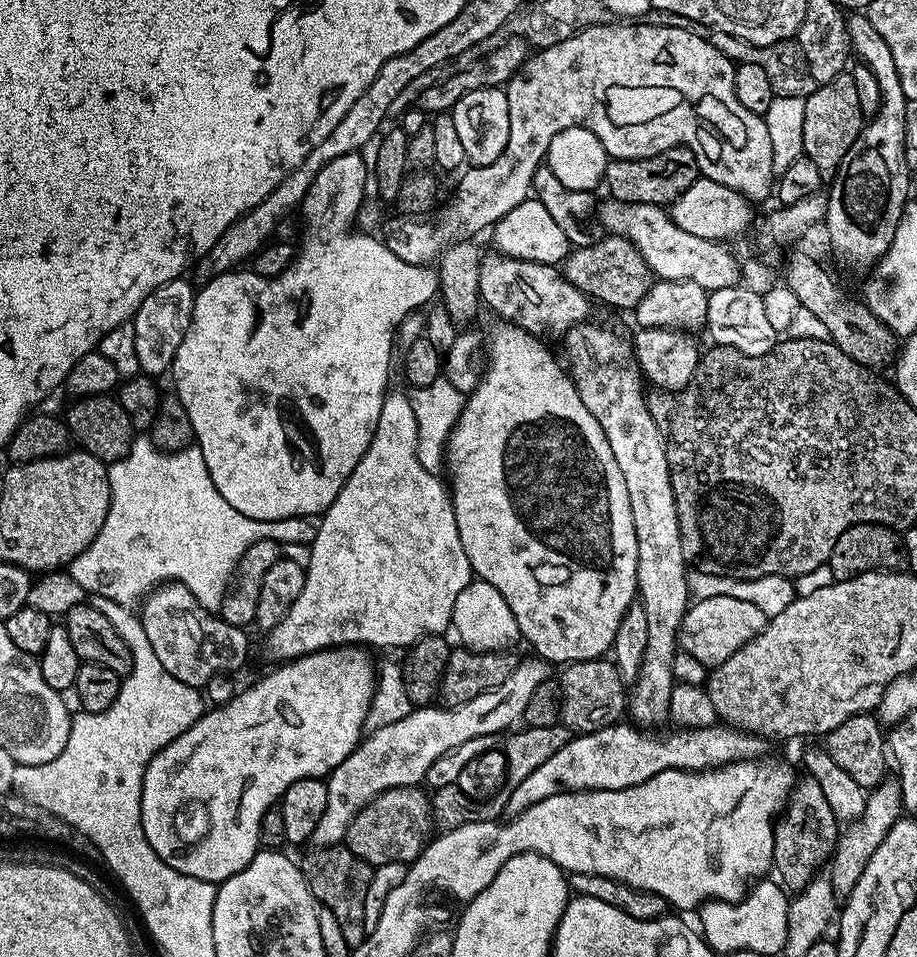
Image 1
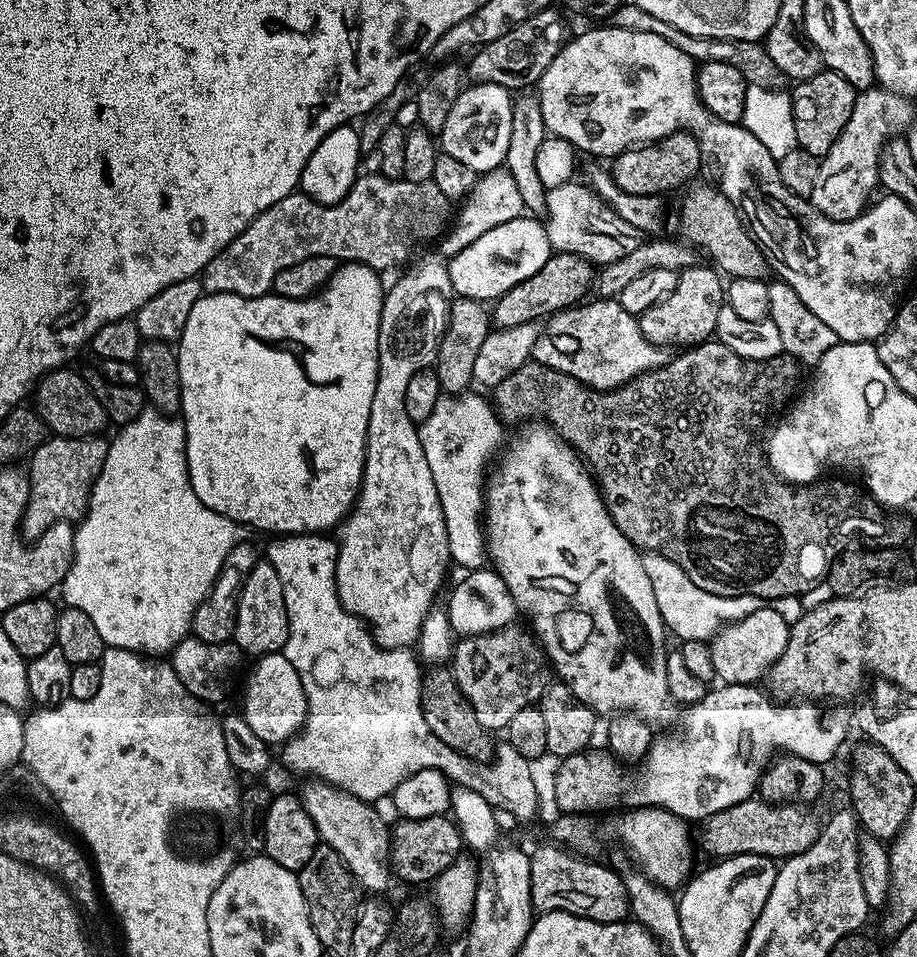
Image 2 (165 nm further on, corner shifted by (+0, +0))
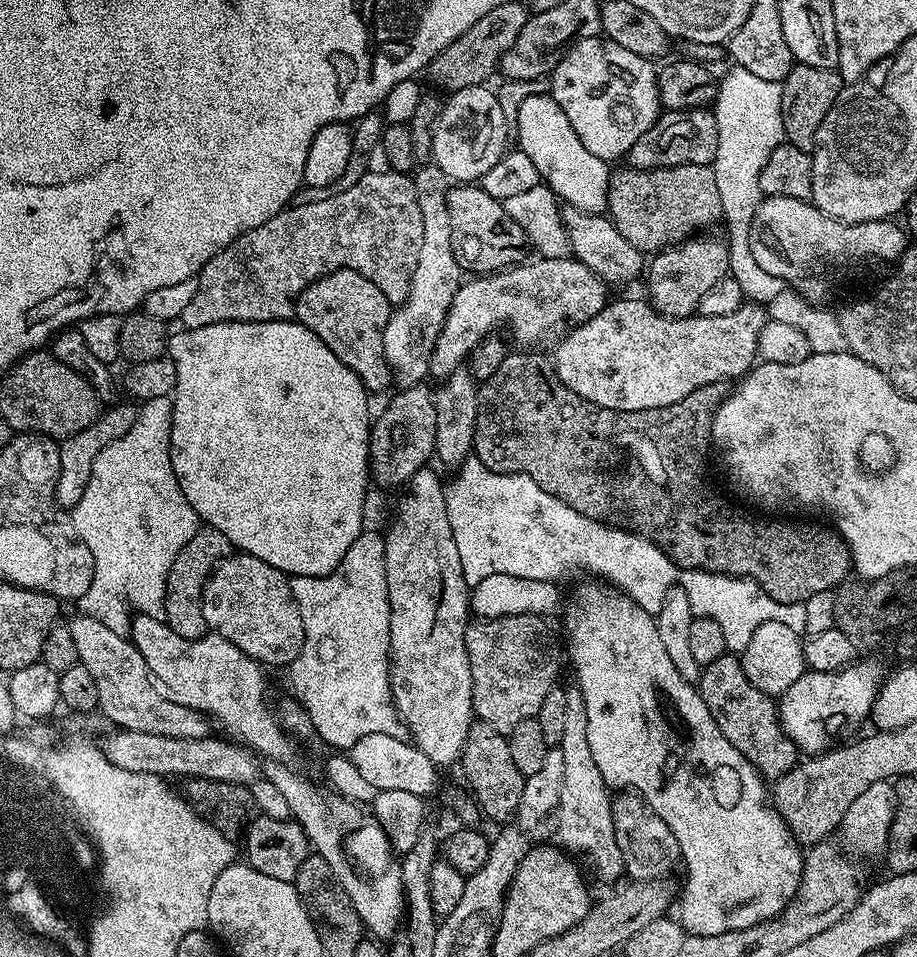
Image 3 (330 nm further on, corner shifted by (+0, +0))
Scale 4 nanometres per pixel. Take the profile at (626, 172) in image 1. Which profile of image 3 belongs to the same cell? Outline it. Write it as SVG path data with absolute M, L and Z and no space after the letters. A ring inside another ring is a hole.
M687 108L681 112L665 111L657 116L656 121L634 142L628 151L626 160L631 167L642 170L655 168L673 168L691 164L711 165L718 150L718 122L715 111L708 108Z

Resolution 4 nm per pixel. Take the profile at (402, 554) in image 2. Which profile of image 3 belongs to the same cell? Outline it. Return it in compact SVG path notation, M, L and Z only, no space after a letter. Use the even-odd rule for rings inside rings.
M424 162L415 169L410 182L416 191L418 210L422 210L422 247L418 250L418 262L414 266L408 296L404 303L393 311L384 331L384 357L392 367L395 383L400 388L412 388L425 379L424 375L426 377L429 375L432 367L432 351L438 342L438 334L450 310L450 302L462 283L462 269L454 258L454 246L450 242L450 214L446 210L446 198L450 187L448 177L435 162Z

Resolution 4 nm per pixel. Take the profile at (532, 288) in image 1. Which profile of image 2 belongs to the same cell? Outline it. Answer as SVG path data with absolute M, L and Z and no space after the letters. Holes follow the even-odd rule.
M596 298L593 301L593 304L584 302L558 312L543 325L532 351L535 363L570 374L570 378L595 388L597 392L620 388L637 376L654 372L668 363L669 353L657 348L646 338L646 334L642 334L639 319L628 313L619 299Z

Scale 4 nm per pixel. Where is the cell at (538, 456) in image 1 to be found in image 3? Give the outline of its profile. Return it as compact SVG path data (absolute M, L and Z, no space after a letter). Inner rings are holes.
M592 582L596 584L584 584L576 592L576 597L572 600L572 605L567 608L563 613L564 616L564 632L568 635L568 648L566 644L566 656L572 659L572 668L576 671L576 680L574 680L575 687L580 689L582 694L582 702L586 702L586 738L590 741L590 754L594 754L594 763L598 765L598 770L602 773L602 778L608 783L609 789L612 790L631 790L636 793L637 796L644 799L645 804L651 808L654 814L658 814L658 818L662 818L662 822L666 822L666 826L670 826L670 834L674 834L674 838L678 842L680 847L680 859L682 861L682 868L688 871L688 885L684 888L684 893L679 893L678 896L678 908L680 904L680 913L678 913L678 919L684 928L688 932L694 934L726 934L730 930L742 930L743 928L749 928L755 924L761 924L767 920L773 920L775 916L779 916L793 898L796 896L798 886L802 882L802 870L804 869L804 852L801 845L796 843L796 839L792 837L792 832L786 826L786 822L780 816L780 813L776 811L775 807L770 803L770 792L766 787L765 777L761 776L760 771L747 760L742 754L738 754L738 750L734 750L734 746L730 746L730 742L726 742L726 734L722 734L722 730L718 730L718 722L714 722L714 718L710 714L710 710L706 706L706 702L700 697L700 689L696 684L686 682L686 678L682 678L682 674L678 674L677 668L674 667L674 662L670 662L670 657L666 654L666 650L662 647L662 637L658 634L658 626L656 625L656 618L649 614L646 610L642 610L642 606L638 606L636 603L625 594L621 592L619 588L613 588L611 586L605 586L600 582Z

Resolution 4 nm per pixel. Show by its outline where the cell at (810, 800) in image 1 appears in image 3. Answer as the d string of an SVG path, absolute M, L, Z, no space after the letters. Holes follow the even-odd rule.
M725 654L718 658L718 662L703 665L698 687L700 697L706 702L714 722L718 722L718 730L726 734L726 742L730 742L738 754L746 757L760 771L761 776L775 778L796 767L798 749L780 725L777 701L762 694L762 690L758 690L758 686L746 678L735 655Z

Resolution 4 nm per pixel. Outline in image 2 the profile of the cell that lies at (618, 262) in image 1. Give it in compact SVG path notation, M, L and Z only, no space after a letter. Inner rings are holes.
M569 252L553 253L536 274L522 280L520 284L516 284L514 288L495 301L490 314L491 319L499 328L513 328L535 323L563 312L567 308L575 307L587 297L585 296L587 292L591 291L595 273L592 262L580 255Z

